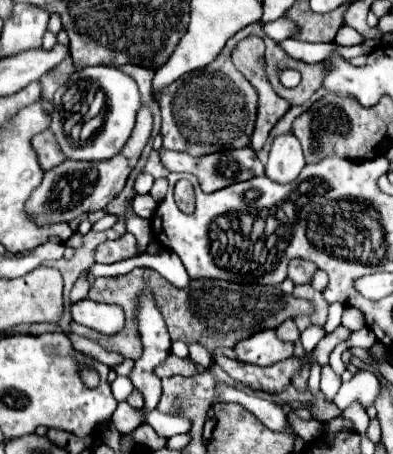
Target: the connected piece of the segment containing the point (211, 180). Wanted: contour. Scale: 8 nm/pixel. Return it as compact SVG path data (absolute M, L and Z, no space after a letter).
M249 146L239 148L239 150L225 150L225 152L209 154L209 156L199 156L199 158L189 156L185 152L173 152L173 150L163 150L163 148L159 150L159 154L161 154L161 160L163 160L163 164L169 172L195 174L203 192L215 192L215 190L221 190L221 188L231 186L235 182L251 180L253 176L263 176L265 174L263 164L259 162L259 158L255 156L255 152Z

